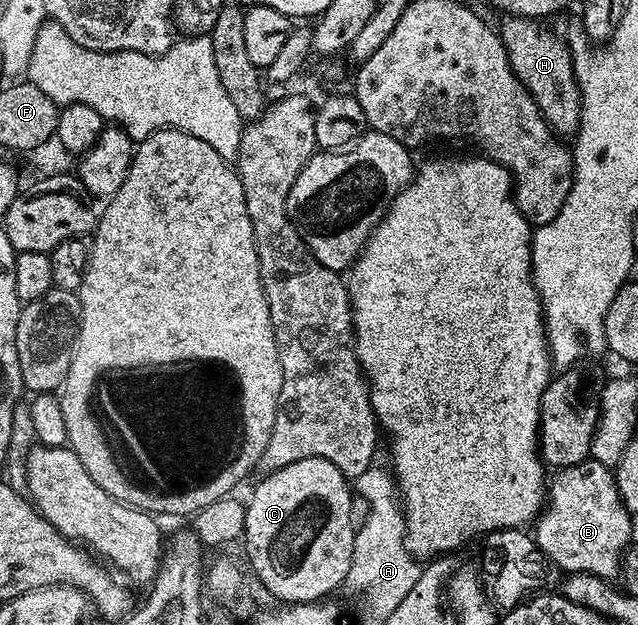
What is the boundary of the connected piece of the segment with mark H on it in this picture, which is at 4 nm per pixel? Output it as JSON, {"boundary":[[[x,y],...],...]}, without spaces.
{"boundary":[[[513,16],[502,19],[500,33],[512,72],[524,84],[555,135],[577,135],[582,122],[582,97],[574,75],[575,55],[552,31],[545,30],[541,21]]]}

